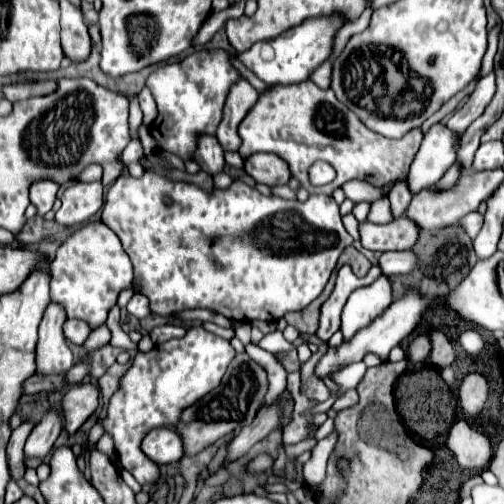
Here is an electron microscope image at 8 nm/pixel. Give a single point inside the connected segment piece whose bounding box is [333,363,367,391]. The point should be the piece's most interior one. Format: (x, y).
(352, 375)

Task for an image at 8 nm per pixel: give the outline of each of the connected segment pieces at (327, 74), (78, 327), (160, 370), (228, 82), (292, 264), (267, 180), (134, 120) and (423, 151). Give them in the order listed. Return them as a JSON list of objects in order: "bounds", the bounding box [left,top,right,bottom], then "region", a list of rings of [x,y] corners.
[{"bounds":[311,63,333,89],"region":[[[325,63],[323,67],[319,67],[319,69],[315,69],[315,71],[313,71],[311,81],[313,81],[315,85],[319,85],[321,89],[327,89],[327,87],[331,85],[331,71],[333,71],[331,63]]]},{"bounds":[63,319,91,345],"region":[[[67,319],[67,321],[63,323],[63,335],[65,335],[71,343],[75,343],[75,345],[83,345],[89,333],[91,333],[89,325],[83,323],[83,321],[79,321],[79,319]]]},{"bounds":[101,325,235,485],"region":[[[195,325],[183,339],[171,339],[155,345],[149,353],[137,353],[129,371],[121,379],[117,393],[109,401],[107,417],[101,421],[105,431],[115,439],[115,451],[121,457],[121,467],[127,469],[141,485],[155,483],[159,467],[141,451],[141,441],[155,427],[173,427],[185,407],[213,391],[233,361],[235,349],[229,341],[209,333],[203,325]]]},{"bounds":[147,49,241,159],"region":[[[201,49],[184,59],[167,62],[149,75],[147,87],[151,89],[159,109],[157,119],[149,127],[149,133],[157,141],[159,151],[171,151],[181,155],[181,159],[191,159],[197,147],[197,135],[215,135],[223,115],[227,91],[235,81],[241,79],[239,71],[231,67],[229,57],[231,55],[223,49]]]},{"bounds":[101,171,353,321],"region":[[[147,171],[143,177],[139,177],[139,179],[135,179],[135,177],[131,177],[131,175],[121,175],[121,177],[119,177],[111,187],[109,187],[107,197],[105,197],[105,205],[103,205],[103,213],[101,213],[101,221],[103,221],[107,227],[111,227],[111,229],[119,235],[119,239],[121,239],[121,243],[123,243],[123,247],[125,247],[125,251],[127,251],[131,263],[133,263],[133,273],[135,273],[135,279],[133,279],[133,281],[135,281],[135,285],[137,285],[137,293],[145,295],[145,297],[149,299],[149,309],[151,309],[151,313],[161,315],[161,317],[169,317],[169,315],[173,315],[173,313],[177,313],[177,311],[183,311],[183,309],[211,309],[211,311],[215,311],[215,313],[225,315],[227,319],[239,319],[239,321],[255,321],[255,319],[259,319],[259,321],[277,321],[277,319],[281,319],[281,317],[283,317],[285,313],[289,313],[289,311],[301,311],[301,309],[305,309],[311,301],[315,301],[315,299],[321,295],[321,291],[325,289],[325,285],[327,285],[327,281],[329,281],[329,277],[331,277],[331,271],[333,271],[335,265],[337,265],[339,255],[343,253],[345,247],[349,247],[349,245],[353,243],[353,237],[345,231],[345,227],[343,227],[343,223],[341,223],[339,205],[337,205],[337,203],[333,201],[333,197],[329,197],[329,195],[309,195],[309,199],[307,199],[305,203],[301,203],[301,201],[289,201],[289,199],[275,197],[275,195],[265,197],[265,195],[261,195],[257,189],[245,185],[243,181],[233,181],[227,189],[205,191],[205,189],[193,185],[193,183],[185,183],[185,181],[169,181],[169,179],[165,179],[165,177],[157,175],[157,173],[149,173],[149,171]]]},{"bounds":[243,153,291,185],"region":[[[257,153],[243,159],[243,171],[249,173],[257,183],[285,185],[291,179],[287,163],[273,153]]]},{"bounds":[129,95,143,137],"region":[[[133,95],[131,99],[131,115],[129,115],[129,125],[131,125],[131,135],[137,137],[137,127],[141,125],[141,119],[143,119],[143,113],[139,109],[139,99],[137,95]]]},{"bounds":[407,123,459,193],"region":[[[437,123],[429,129],[407,177],[413,193],[433,187],[445,175],[445,171],[457,161],[457,143],[459,135],[453,135],[453,131],[449,131],[449,127],[443,123]]]}]

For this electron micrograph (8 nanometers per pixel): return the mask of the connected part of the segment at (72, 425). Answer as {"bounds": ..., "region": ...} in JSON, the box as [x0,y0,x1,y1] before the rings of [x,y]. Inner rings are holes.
{"bounds":[61,383,99,435],"region":[[[91,383],[73,385],[61,399],[63,429],[73,435],[99,405],[99,389]]]}

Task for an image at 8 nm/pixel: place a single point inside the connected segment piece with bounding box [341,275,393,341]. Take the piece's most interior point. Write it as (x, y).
(366, 303)

